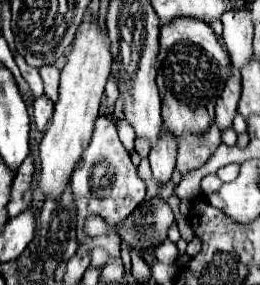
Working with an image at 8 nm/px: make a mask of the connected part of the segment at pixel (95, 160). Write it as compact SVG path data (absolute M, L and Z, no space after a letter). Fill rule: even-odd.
M99 116L95 122L91 144L89 144L87 152L83 154L83 158L79 160L79 166L75 166L75 172L71 176L71 190L73 190L75 208L77 208L77 242L79 242L79 246L87 246L89 250L99 246L99 248L107 250L109 258L119 258L121 256L119 238L91 238L89 240L83 234L83 218L87 218L87 214L99 214L107 222L115 224L121 218L125 218L127 214L131 214L131 210L145 200L145 182L137 176L135 166L129 158L129 152L125 150L125 146L121 144L121 140L117 136L117 128L107 116Z

